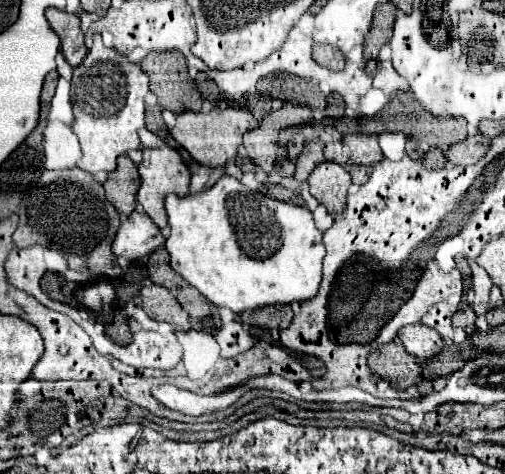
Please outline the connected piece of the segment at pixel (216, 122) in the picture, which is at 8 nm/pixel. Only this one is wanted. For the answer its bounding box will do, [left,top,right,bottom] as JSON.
[171,108,259,168]

